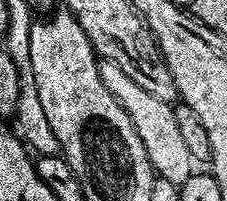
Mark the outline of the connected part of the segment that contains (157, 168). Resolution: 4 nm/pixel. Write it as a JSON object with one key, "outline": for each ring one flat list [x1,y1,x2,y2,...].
{"outline":[[103,61,100,62,99,72,101,81,105,81,105,89,113,93,121,105,129,113,129,121,133,121,133,129,137,129,137,137,141,137,141,145,145,145,145,153,151,162,152,172,158,178,180,185,193,174,193,160,185,141,181,137,175,107,161,101,161,97,153,97,146,89,141,89,137,81,131,80,117,65]]}

